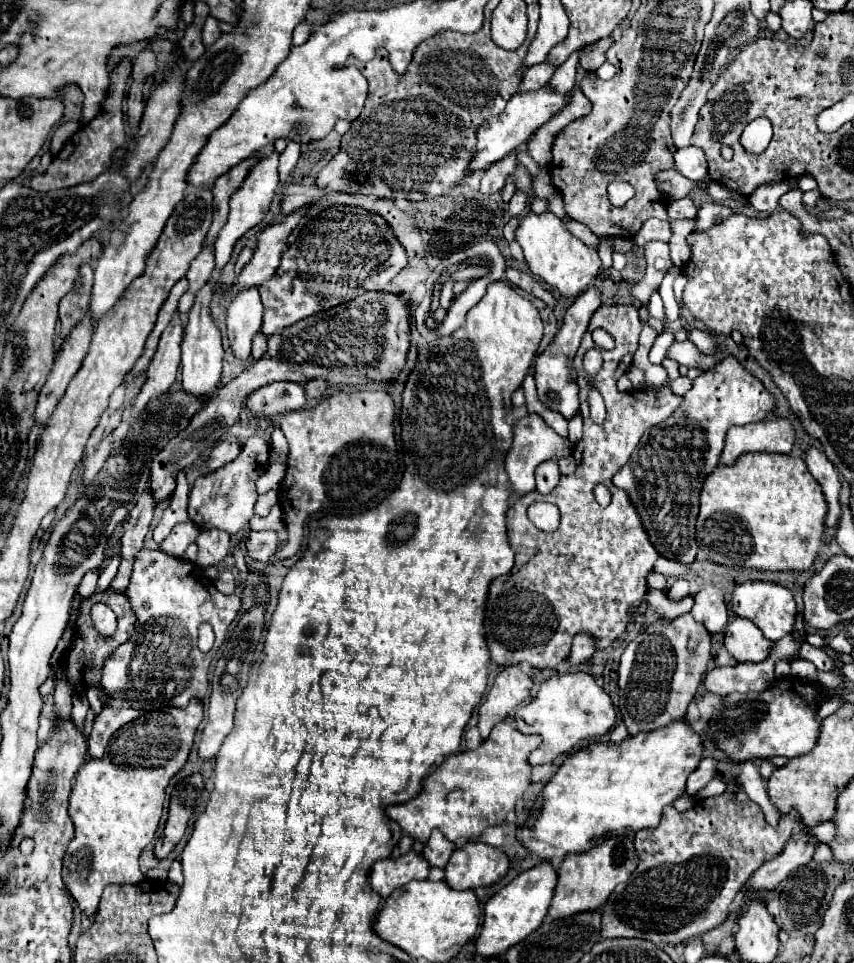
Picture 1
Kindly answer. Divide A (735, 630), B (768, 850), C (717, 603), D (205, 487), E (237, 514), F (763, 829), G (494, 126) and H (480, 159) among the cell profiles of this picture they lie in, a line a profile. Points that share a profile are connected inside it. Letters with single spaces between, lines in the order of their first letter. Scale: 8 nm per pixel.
A
B F
C
D E
G H

